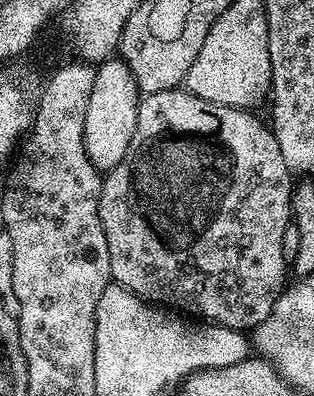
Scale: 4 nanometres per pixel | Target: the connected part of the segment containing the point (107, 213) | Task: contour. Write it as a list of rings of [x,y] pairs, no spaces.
[[[183,88],[154,92],[141,97],[138,124],[134,128],[130,148],[126,148],[126,156],[122,156],[120,163],[103,175],[100,187],[100,219],[106,232],[106,248],[110,248],[110,268],[112,282],[115,285],[125,286],[131,294],[137,294],[139,298],[157,307],[171,308],[173,311],[195,316],[208,324],[229,326],[235,330],[248,332],[261,326],[268,319],[274,304],[286,289],[282,235],[286,233],[286,228],[294,218],[292,212],[294,178],[286,160],[282,160],[282,148],[278,148],[278,140],[272,135],[271,129],[265,123],[263,126],[252,114],[255,113],[244,108],[210,104],[210,100],[202,100]]]

